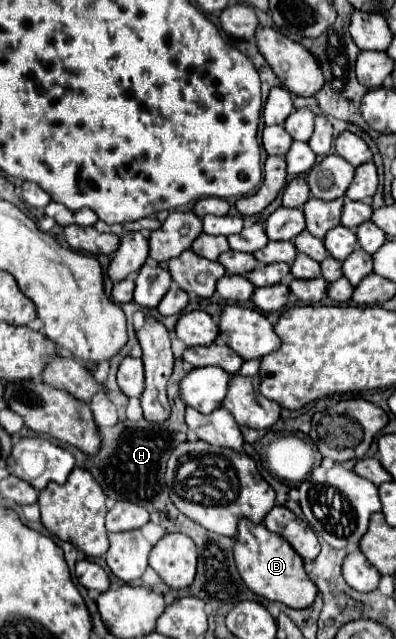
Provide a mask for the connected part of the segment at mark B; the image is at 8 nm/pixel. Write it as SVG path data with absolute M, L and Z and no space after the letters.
M247 519L239 521L233 553L241 579L255 595L265 597L269 601L281 601L291 609L307 609L315 601L317 587L309 579L303 567L303 559L295 553L295 549L291 549L289 543L283 543L283 537L267 531L261 523L255 525Z

